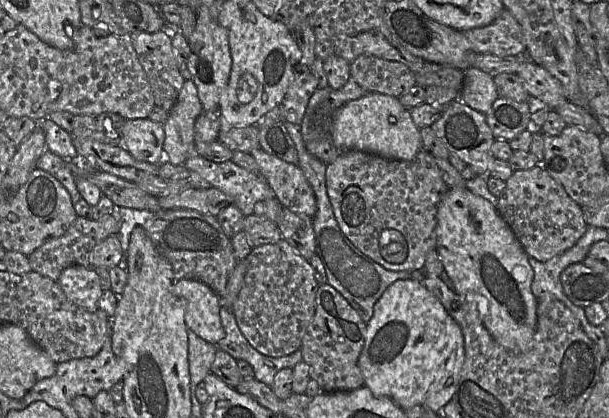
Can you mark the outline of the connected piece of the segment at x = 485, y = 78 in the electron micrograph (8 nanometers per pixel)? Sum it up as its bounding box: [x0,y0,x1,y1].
[460,68,499,114]

